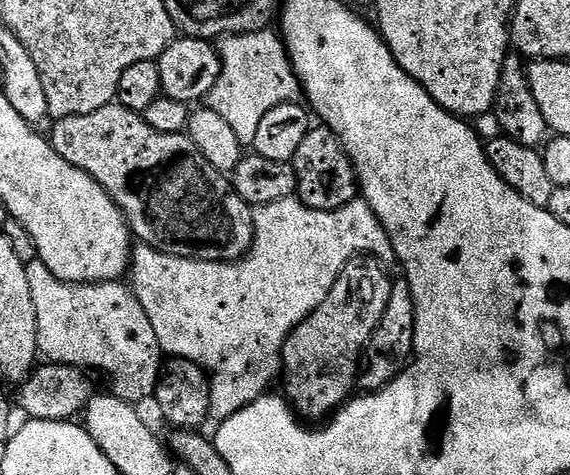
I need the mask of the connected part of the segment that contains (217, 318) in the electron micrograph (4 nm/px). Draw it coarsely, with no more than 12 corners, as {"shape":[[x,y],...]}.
{"shape":[[366,200],[255,222],[229,263],[133,248],[128,283],[210,419],[286,338],[382,231]]}

